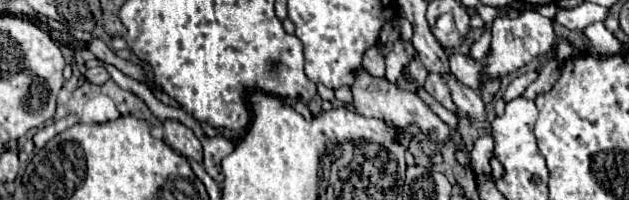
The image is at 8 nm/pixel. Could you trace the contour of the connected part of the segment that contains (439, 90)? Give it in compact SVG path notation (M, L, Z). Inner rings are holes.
M431 73L425 81L425 91L435 99L439 101L445 109L449 109L451 113L459 113L455 109L455 103L451 101L451 89L447 89L447 81L443 81L443 77L439 77L437 73Z

